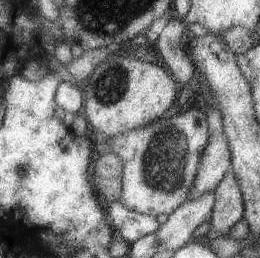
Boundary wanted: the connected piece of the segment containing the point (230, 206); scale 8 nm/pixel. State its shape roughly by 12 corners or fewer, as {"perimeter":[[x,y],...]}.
{"perimeter":[[231,170],[214,188],[211,226],[219,237],[243,216]]}

